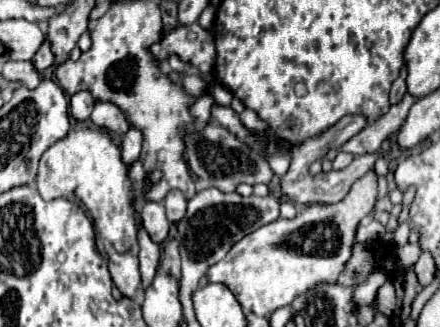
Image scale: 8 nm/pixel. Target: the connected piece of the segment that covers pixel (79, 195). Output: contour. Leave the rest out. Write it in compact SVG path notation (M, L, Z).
M73 128L69 130L69 134L61 140L57 140L39 160L39 170L37 170L37 190L43 196L43 200L53 200L59 196L71 196L83 210L87 210L87 217L95 224L96 246L99 251L99 244L105 246L105 252L108 256L108 268L115 286L119 288L119 292L127 298L135 298L141 278L139 278L139 262L137 262L137 254L139 254L139 242L137 242L137 232L139 232L139 206L145 202L145 186L147 184L157 184L161 180L161 172L159 170L151 170L147 172L143 168L143 164L137 160L133 164L123 164L121 158L121 150L119 146L111 140L111 136L101 130L101 128Z

